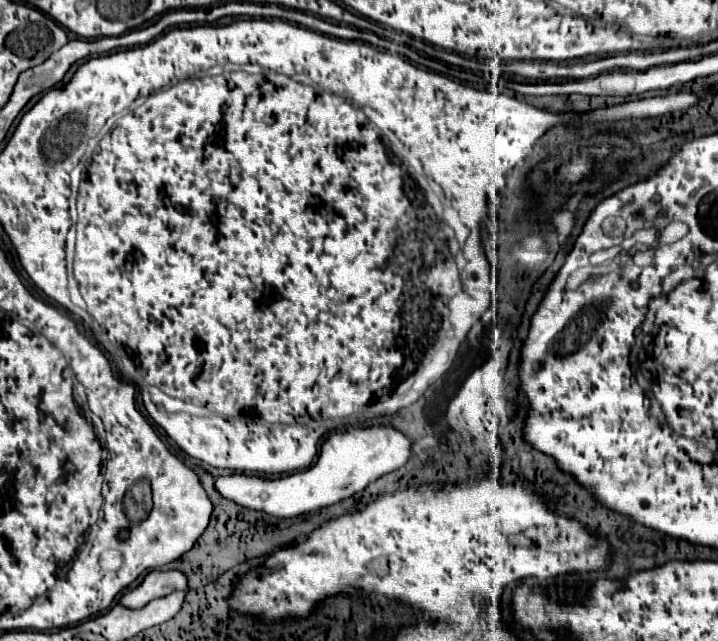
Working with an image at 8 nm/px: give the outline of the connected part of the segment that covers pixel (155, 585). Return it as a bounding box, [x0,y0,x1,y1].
[121,570,187,608]

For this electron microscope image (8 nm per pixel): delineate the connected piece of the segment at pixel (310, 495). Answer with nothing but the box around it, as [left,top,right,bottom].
[215,426,411,518]

